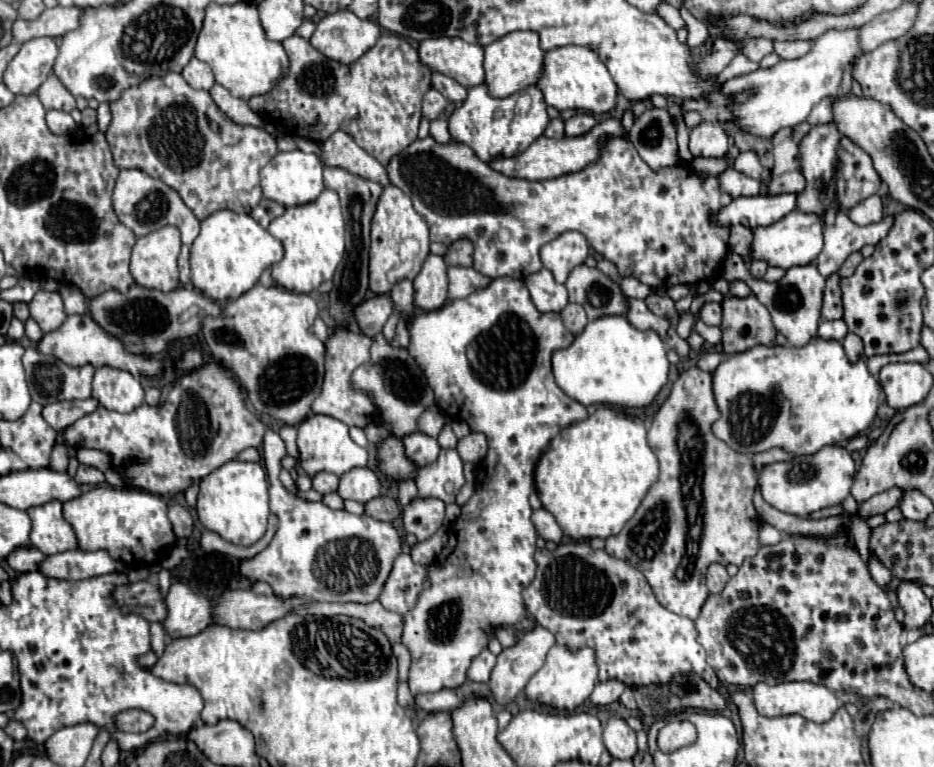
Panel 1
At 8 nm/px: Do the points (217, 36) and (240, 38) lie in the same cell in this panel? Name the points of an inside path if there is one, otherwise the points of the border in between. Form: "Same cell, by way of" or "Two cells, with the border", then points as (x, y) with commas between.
Same cell, by way of (228, 34)

